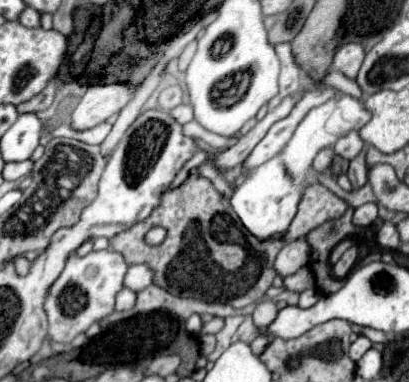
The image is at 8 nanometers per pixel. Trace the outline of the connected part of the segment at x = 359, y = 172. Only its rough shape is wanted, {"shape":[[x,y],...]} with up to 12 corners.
{"shape":[[365,149],[349,161],[347,177],[353,187],[367,181]]}

